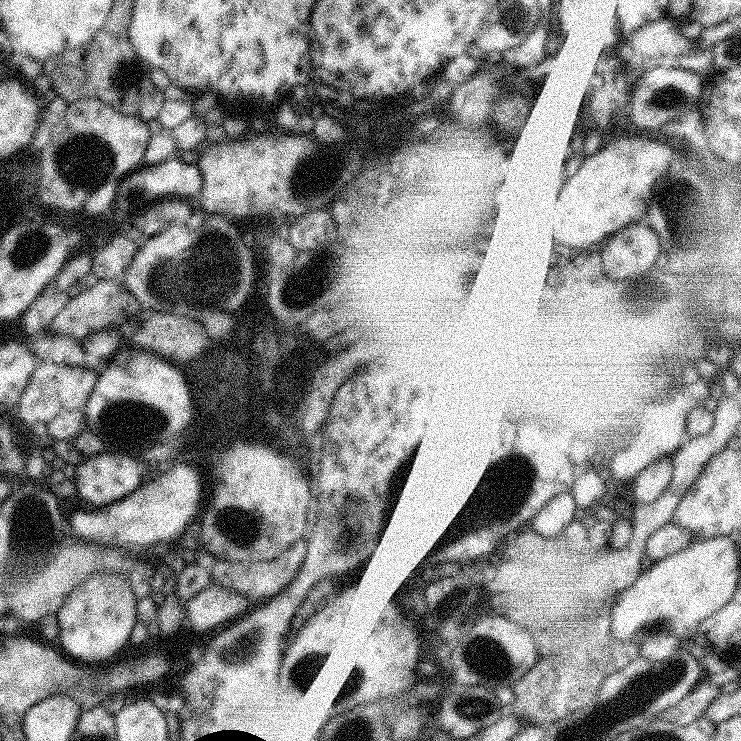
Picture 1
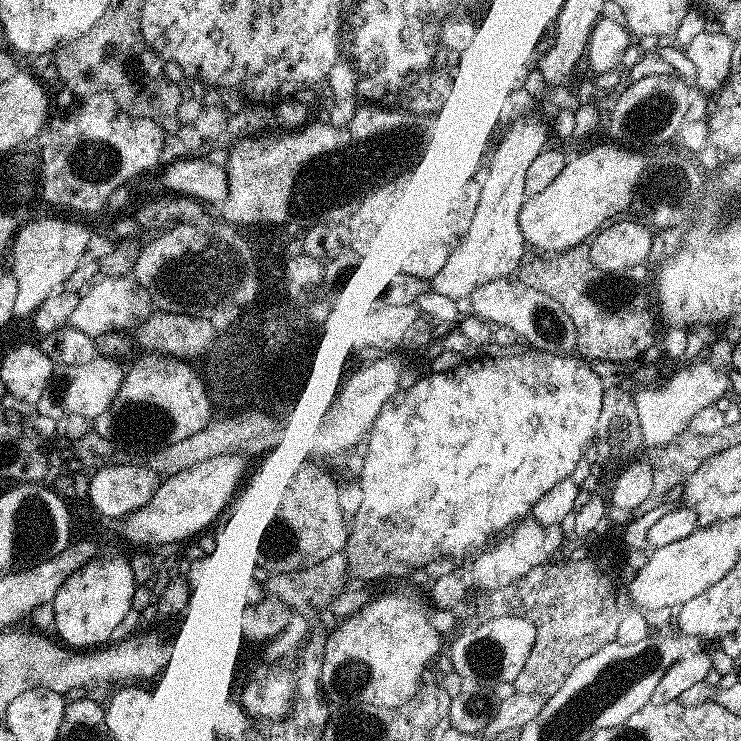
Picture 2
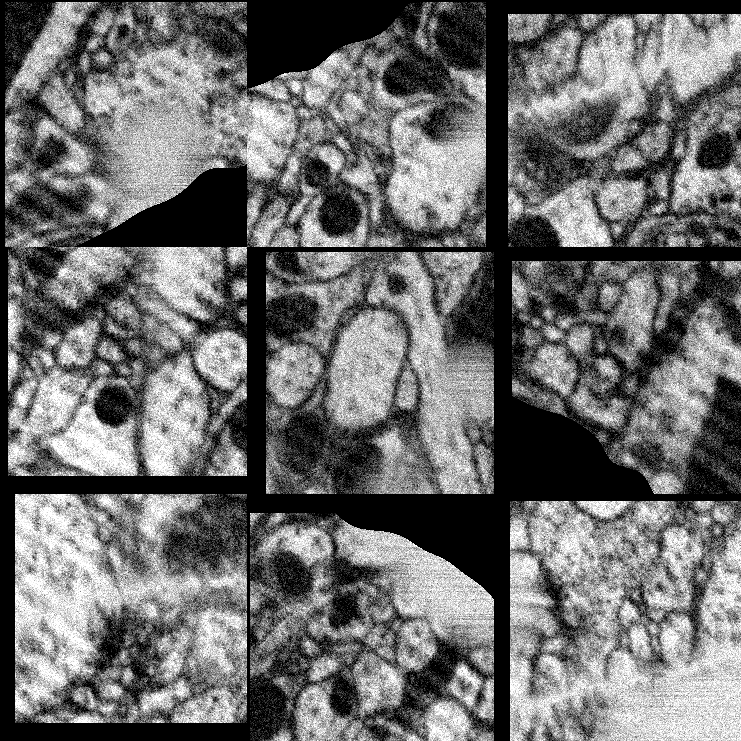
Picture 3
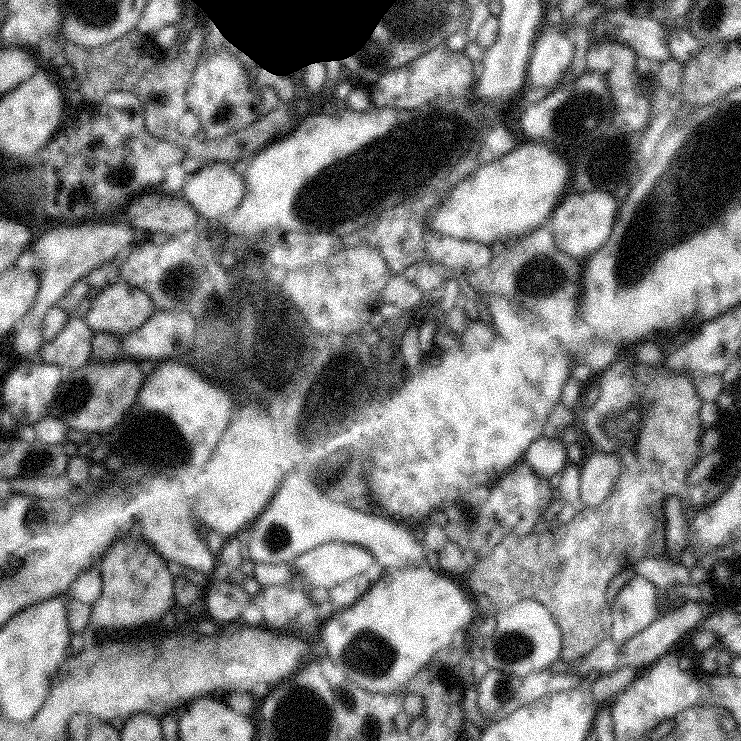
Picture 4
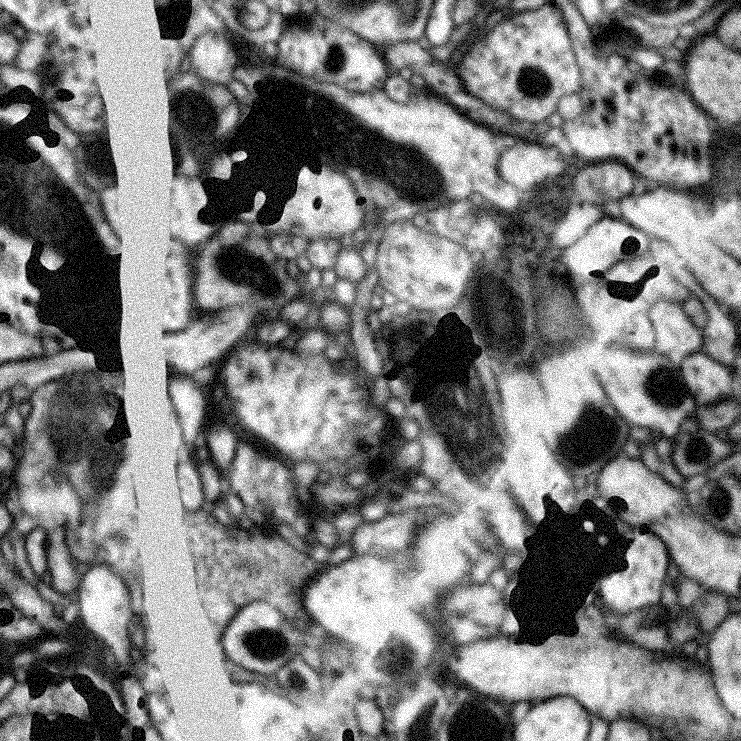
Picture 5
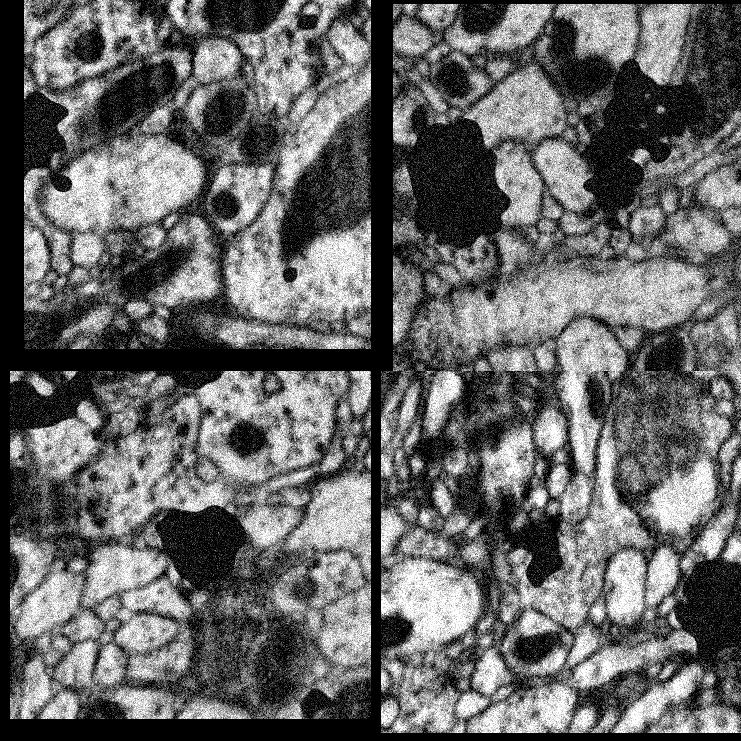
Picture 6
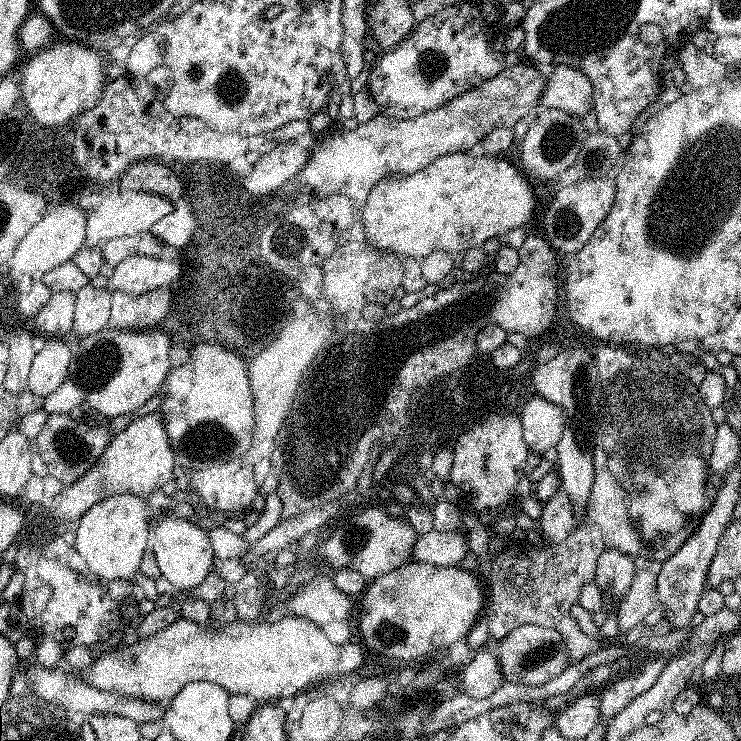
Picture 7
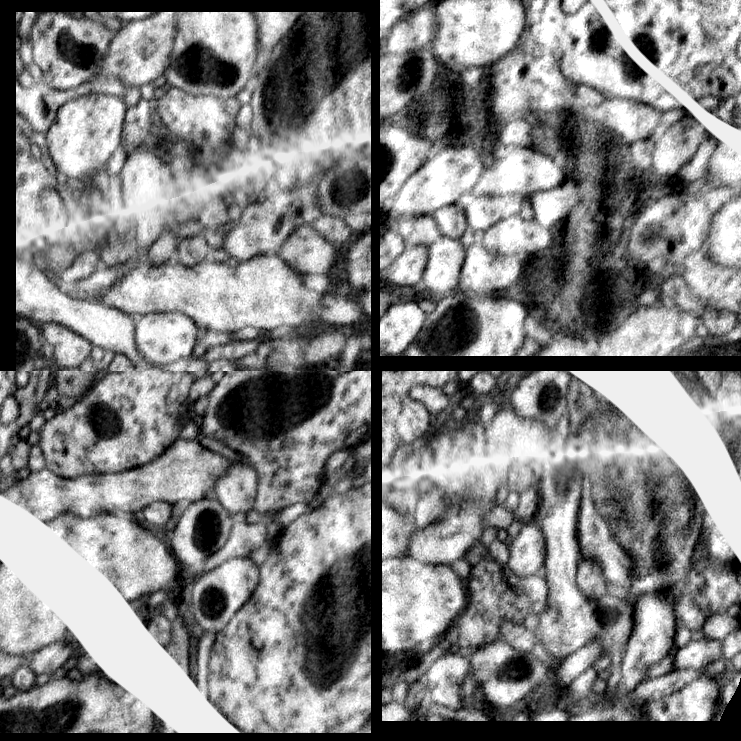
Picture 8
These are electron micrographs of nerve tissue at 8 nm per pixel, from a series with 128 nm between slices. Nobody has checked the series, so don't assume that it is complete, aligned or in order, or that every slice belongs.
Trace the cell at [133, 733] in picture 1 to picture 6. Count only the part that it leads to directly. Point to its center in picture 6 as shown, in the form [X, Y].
[588, 351]

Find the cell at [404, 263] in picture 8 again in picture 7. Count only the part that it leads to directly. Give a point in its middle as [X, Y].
[58, 319]

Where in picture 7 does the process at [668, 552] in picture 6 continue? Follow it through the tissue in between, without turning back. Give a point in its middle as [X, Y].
[643, 597]

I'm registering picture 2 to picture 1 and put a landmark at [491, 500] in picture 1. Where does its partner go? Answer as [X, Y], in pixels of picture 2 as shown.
[490, 502]

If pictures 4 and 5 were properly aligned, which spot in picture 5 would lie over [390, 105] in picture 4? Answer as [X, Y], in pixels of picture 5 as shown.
[366, 90]

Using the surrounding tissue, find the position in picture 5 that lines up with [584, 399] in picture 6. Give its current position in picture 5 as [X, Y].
[189, 396]

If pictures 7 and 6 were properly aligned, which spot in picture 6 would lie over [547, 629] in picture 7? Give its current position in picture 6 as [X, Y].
[557, 620]

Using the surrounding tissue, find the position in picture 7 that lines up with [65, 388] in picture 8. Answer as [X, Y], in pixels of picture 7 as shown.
[381, 33]

